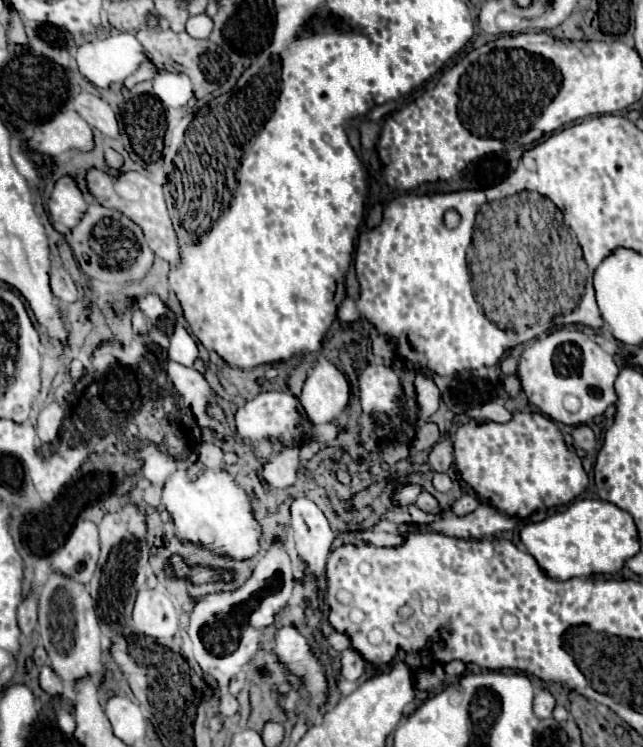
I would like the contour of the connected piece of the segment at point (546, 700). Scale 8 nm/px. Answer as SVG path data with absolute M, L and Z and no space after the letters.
M545 688L539 690L537 696L535 696L535 704L533 704L535 716L537 718L551 718L553 716L553 708L555 708L555 696Z

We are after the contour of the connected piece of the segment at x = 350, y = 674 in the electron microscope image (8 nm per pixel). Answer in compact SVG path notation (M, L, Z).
M349 648L345 652L341 652L341 674L347 678L347 680L359 680L361 674L365 672L365 666L367 662L363 660L363 656Z

